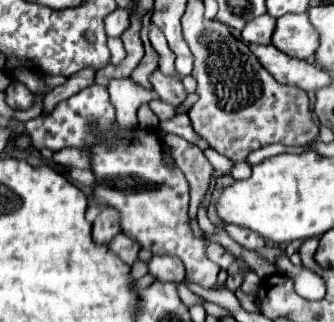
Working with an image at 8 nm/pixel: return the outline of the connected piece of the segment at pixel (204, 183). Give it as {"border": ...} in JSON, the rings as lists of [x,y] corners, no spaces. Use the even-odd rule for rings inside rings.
{"border":[[[166,134],[164,142],[170,146],[174,160],[176,160],[176,166],[182,170],[182,174],[188,180],[188,186],[190,186],[190,218],[194,218],[200,202],[204,200],[204,196],[210,188],[214,168],[196,144],[186,142],[184,138],[174,136],[174,134]]]}

